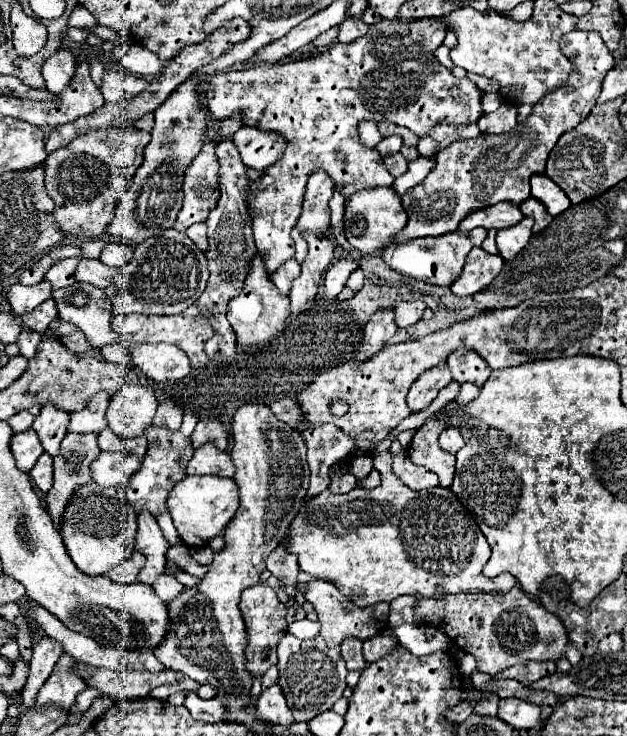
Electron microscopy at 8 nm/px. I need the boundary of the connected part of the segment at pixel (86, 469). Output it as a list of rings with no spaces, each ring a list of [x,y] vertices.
[[[67,433],[65,439],[61,441],[61,451],[53,457],[53,467],[55,467],[55,477],[53,477],[53,487],[45,493],[45,507],[47,513],[53,519],[55,529],[61,529],[61,521],[63,521],[63,513],[67,507],[69,497],[73,497],[75,489],[81,485],[89,485],[93,483],[91,477],[91,461],[95,461],[95,457],[99,457],[99,447],[97,447],[97,435],[95,433],[81,433],[81,435],[73,435]]]

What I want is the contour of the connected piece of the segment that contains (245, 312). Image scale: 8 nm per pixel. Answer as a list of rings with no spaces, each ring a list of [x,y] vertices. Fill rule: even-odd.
[[[255,257],[251,261],[251,269],[247,273],[243,291],[229,301],[227,305],[227,319],[235,331],[237,343],[243,349],[251,349],[251,347],[259,347],[259,345],[267,345],[267,341],[271,341],[273,337],[277,337],[283,331],[283,325],[289,317],[289,297],[281,295],[275,285],[271,283],[265,265],[259,257]]]

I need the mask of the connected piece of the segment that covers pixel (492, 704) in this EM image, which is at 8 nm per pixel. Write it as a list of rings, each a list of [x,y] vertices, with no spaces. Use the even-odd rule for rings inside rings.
[[[491,695],[489,699],[485,699],[485,701],[479,701],[479,703],[475,705],[475,713],[477,713],[477,715],[495,717],[495,715],[497,715],[497,707],[499,707],[499,697]]]

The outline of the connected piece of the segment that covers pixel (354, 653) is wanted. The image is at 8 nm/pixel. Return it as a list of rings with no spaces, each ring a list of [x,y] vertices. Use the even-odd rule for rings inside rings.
[[[347,637],[347,641],[343,641],[341,645],[341,657],[345,659],[347,663],[347,669],[365,669],[367,663],[363,659],[363,653],[361,653],[361,639],[355,639],[355,637]]]

